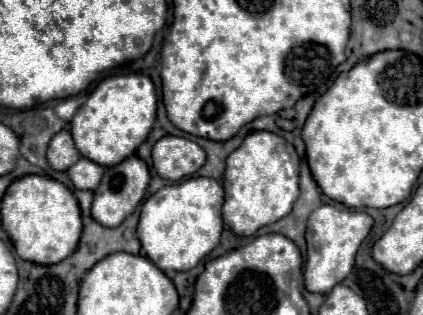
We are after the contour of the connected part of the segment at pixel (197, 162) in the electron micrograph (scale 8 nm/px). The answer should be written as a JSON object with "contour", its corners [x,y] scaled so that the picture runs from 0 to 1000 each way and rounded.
{"contour":[[[385,432],[362,463],[362,527],[390,571],[433,571],[485,521],[485,476],[433,432]]]}

